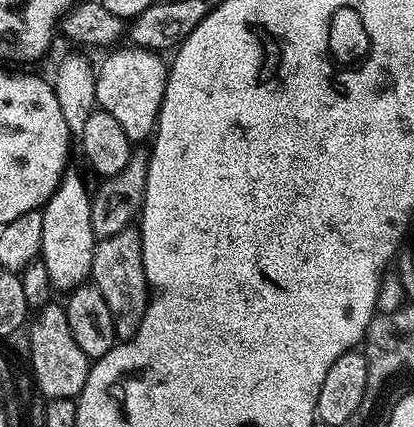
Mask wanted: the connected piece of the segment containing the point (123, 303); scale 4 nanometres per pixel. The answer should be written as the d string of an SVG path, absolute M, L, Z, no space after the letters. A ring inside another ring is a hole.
M128 228L117 232L117 236L98 239L93 252L90 281L105 296L105 305L113 312L113 328L119 342L130 342L145 320L149 287L145 276L143 249L138 229Z

